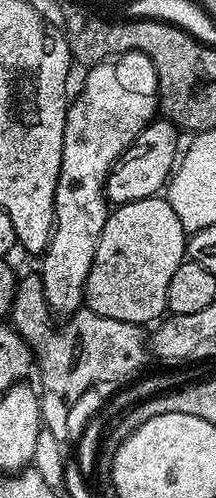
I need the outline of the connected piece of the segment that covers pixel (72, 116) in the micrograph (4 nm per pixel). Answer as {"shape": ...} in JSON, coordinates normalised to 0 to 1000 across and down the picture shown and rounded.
{"shape":[[[602,100],[495,122],[412,135],[394,143],[398,159],[380,165],[380,197],[319,207],[306,217],[296,249],[296,297],[278,353],[259,369],[250,396],[250,464],[231,476],[231,492],[190,512],[194,542],[185,556],[204,578],[204,602],[222,610],[236,633],[319,635],[384,620],[398,604],[398,564],[407,546],[435,528],[444,490],[463,482],[463,466],[481,466],[500,408],[491,402],[491,357],[509,339],[546,323],[556,311],[611,289],[611,281],[676,255],[676,247],[718,235],[731,221],[731,155],[722,137],[681,108],[644,100]]]}

